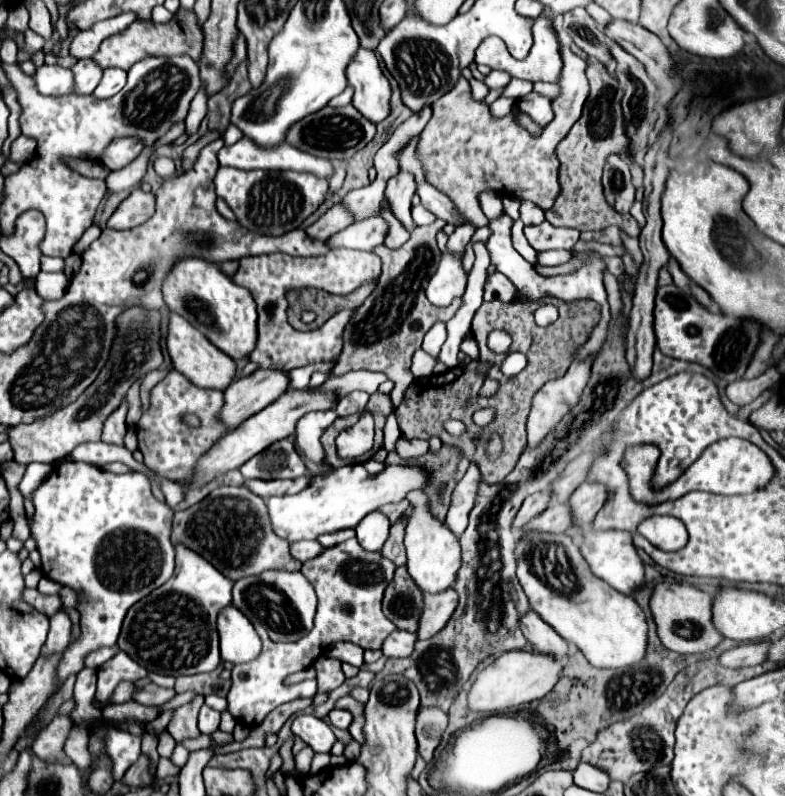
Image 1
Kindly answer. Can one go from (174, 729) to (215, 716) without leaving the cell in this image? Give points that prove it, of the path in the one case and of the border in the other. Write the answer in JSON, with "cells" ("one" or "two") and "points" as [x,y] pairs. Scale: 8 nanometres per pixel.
{"cells":"two","points":[[201,734],[201,731],[199,731],[198,728],[198,716],[199,711],[201,710],[201,707],[204,704]]}

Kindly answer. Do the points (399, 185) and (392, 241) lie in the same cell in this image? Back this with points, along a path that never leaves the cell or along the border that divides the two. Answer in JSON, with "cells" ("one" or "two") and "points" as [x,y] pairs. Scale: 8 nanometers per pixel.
{"cells":"two","points":[[385,207],[391,210],[391,213],[401,221],[403,227],[411,233]]}

